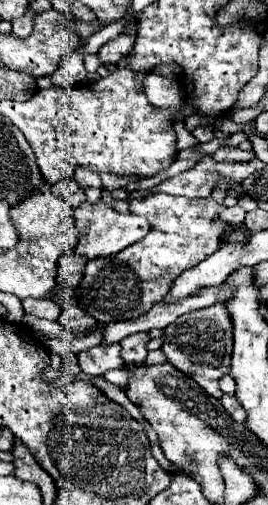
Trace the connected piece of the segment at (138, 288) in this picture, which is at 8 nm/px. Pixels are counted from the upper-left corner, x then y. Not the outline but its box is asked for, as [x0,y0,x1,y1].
[74,193,248,323]

